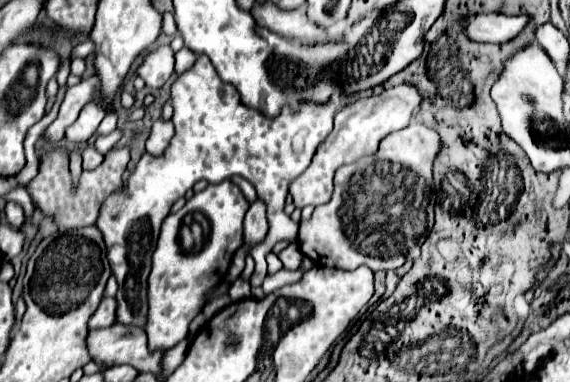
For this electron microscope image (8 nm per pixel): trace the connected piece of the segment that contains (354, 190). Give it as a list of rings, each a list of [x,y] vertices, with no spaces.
[[[413,122],[411,126],[389,134],[377,154],[363,156],[359,162],[345,164],[335,172],[335,192],[327,204],[313,210],[309,220],[299,226],[301,252],[321,266],[355,270],[357,266],[369,266],[373,272],[397,270],[407,260],[415,260],[421,254],[421,246],[433,228],[433,208],[437,202],[437,188],[433,182],[433,162],[441,152],[441,138],[435,130]]]

